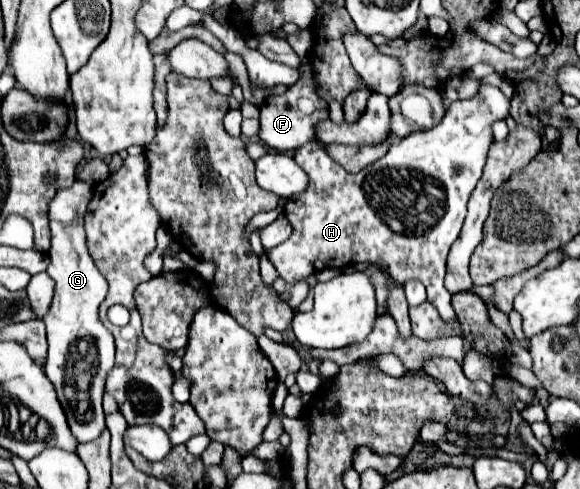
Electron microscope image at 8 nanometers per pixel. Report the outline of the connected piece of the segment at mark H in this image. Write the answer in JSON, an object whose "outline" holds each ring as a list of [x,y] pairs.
{"outline":[[[483,86],[479,90],[479,98],[483,98],[485,104],[451,104],[437,126],[411,132],[409,136],[393,142],[383,158],[357,174],[347,174],[337,162],[333,162],[333,158],[325,152],[325,146],[321,146],[317,140],[309,140],[307,144],[299,146],[293,158],[309,176],[309,186],[301,194],[285,198],[283,212],[293,218],[293,234],[287,242],[269,250],[269,260],[277,268],[279,276],[285,282],[297,282],[323,268],[341,270],[357,262],[381,262],[393,274],[393,278],[397,278],[397,282],[405,284],[413,278],[421,280],[427,288],[427,300],[439,310],[441,320],[453,326],[457,316],[451,306],[451,294],[443,286],[447,252],[461,232],[469,194],[481,178],[485,154],[493,140],[489,126],[509,114],[509,100],[497,86]]]}

